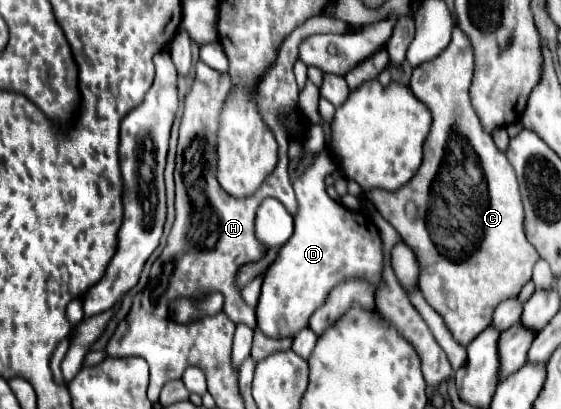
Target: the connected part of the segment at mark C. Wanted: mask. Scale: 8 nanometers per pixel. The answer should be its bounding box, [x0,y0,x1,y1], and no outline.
[365,28,540,344]

